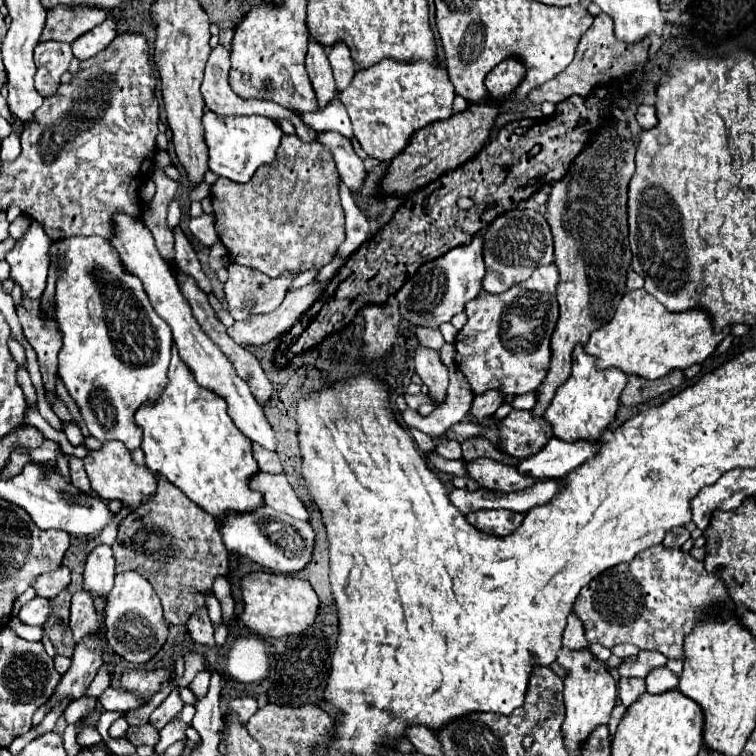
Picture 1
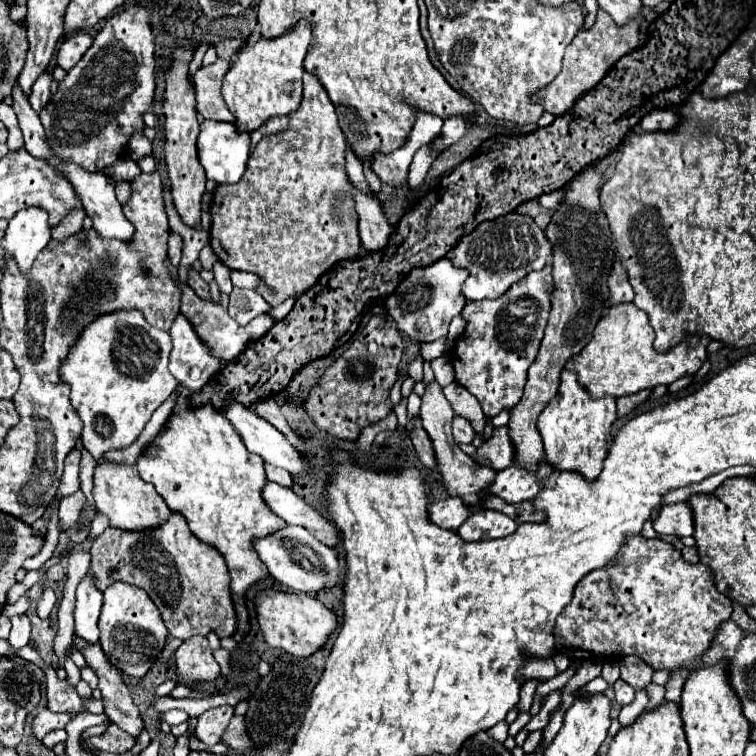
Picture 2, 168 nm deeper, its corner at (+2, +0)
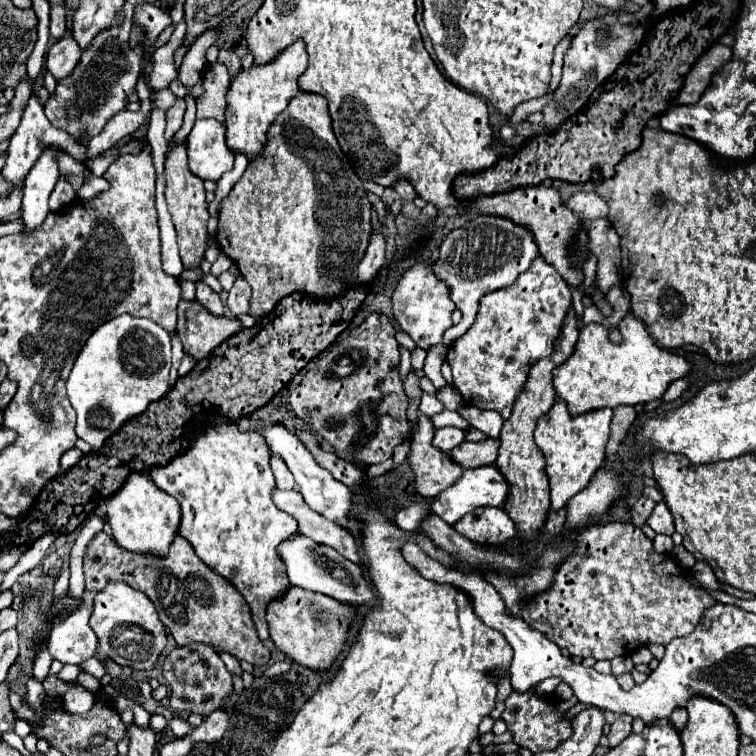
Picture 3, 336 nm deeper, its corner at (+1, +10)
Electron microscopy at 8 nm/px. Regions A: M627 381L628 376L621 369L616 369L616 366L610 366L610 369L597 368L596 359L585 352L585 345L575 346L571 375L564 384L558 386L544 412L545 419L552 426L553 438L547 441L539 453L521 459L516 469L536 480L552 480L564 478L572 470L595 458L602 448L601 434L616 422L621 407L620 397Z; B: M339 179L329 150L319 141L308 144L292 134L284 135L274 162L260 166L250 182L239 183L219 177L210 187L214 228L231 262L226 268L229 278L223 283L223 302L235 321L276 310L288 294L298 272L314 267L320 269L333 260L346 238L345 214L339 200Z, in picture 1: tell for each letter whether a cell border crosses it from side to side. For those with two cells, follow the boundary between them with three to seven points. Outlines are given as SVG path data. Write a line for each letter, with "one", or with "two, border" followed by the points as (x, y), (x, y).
A: two, border (553, 435), (566, 441), (582, 438), (600, 440)
B: two, border (231, 263), (249, 265), (270, 277), (275, 277), (284, 271), (297, 272)

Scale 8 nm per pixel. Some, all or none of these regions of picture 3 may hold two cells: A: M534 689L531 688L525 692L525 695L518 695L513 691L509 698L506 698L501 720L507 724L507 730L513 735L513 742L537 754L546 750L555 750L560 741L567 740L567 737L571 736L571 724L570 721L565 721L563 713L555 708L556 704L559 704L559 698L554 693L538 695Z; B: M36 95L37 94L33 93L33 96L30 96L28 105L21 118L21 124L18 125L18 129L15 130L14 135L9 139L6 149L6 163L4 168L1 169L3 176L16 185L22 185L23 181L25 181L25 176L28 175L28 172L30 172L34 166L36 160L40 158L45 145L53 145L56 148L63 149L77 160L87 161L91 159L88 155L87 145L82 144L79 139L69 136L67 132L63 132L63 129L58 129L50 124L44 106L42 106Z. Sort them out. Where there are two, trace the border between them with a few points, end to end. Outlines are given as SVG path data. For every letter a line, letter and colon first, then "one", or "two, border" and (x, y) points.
A: one
B: one

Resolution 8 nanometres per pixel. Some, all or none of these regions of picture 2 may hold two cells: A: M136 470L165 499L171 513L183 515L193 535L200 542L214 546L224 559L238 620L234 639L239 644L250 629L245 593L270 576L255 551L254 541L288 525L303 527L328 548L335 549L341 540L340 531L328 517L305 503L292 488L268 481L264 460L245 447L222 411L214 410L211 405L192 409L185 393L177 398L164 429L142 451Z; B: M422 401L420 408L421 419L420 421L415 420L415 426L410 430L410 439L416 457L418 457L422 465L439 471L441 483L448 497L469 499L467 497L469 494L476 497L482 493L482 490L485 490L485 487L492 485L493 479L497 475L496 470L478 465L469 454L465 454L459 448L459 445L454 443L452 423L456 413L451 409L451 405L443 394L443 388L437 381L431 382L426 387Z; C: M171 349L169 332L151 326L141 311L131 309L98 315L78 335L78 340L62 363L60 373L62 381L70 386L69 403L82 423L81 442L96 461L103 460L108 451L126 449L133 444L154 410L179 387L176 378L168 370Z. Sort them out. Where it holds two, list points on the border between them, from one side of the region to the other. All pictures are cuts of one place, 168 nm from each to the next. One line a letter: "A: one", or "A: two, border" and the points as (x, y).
A: two, border (267, 480), (261, 490), (262, 497), (287, 525)
B: two, border (421, 421), (421, 426), (426, 431), (432, 445), (436, 468)
C: one

